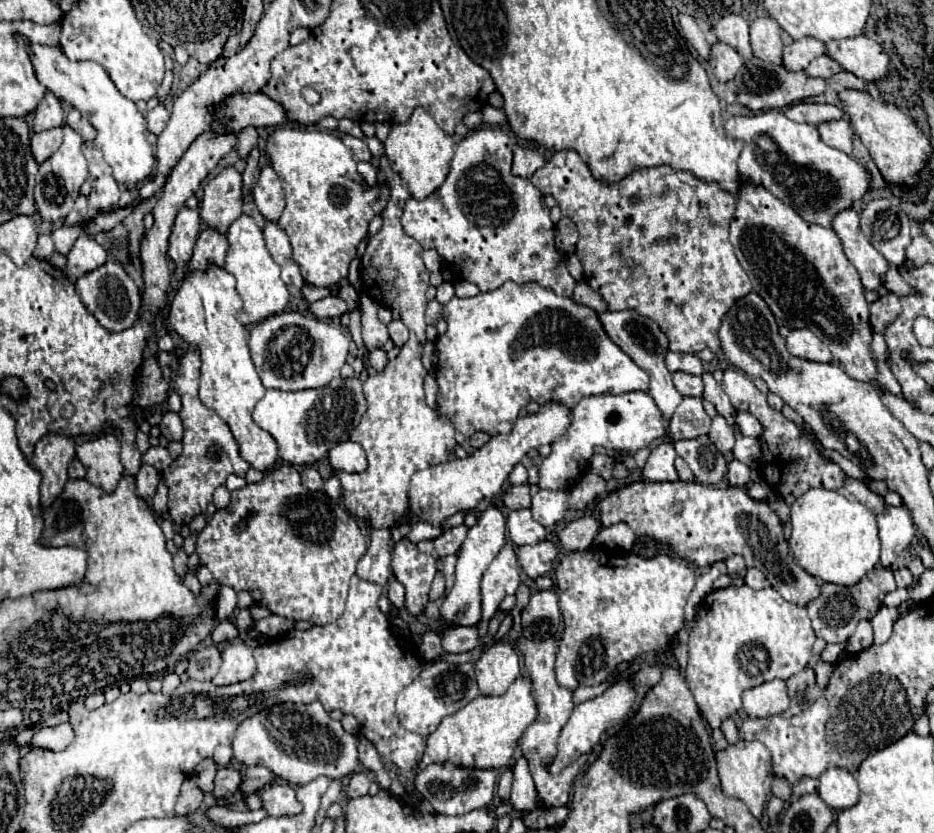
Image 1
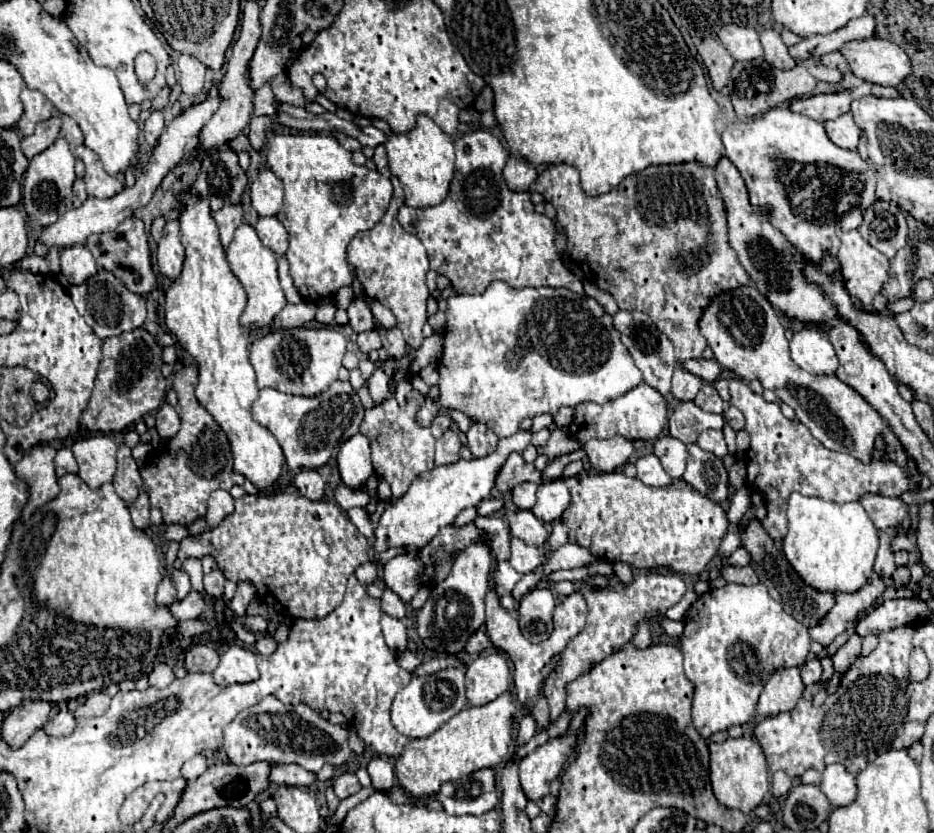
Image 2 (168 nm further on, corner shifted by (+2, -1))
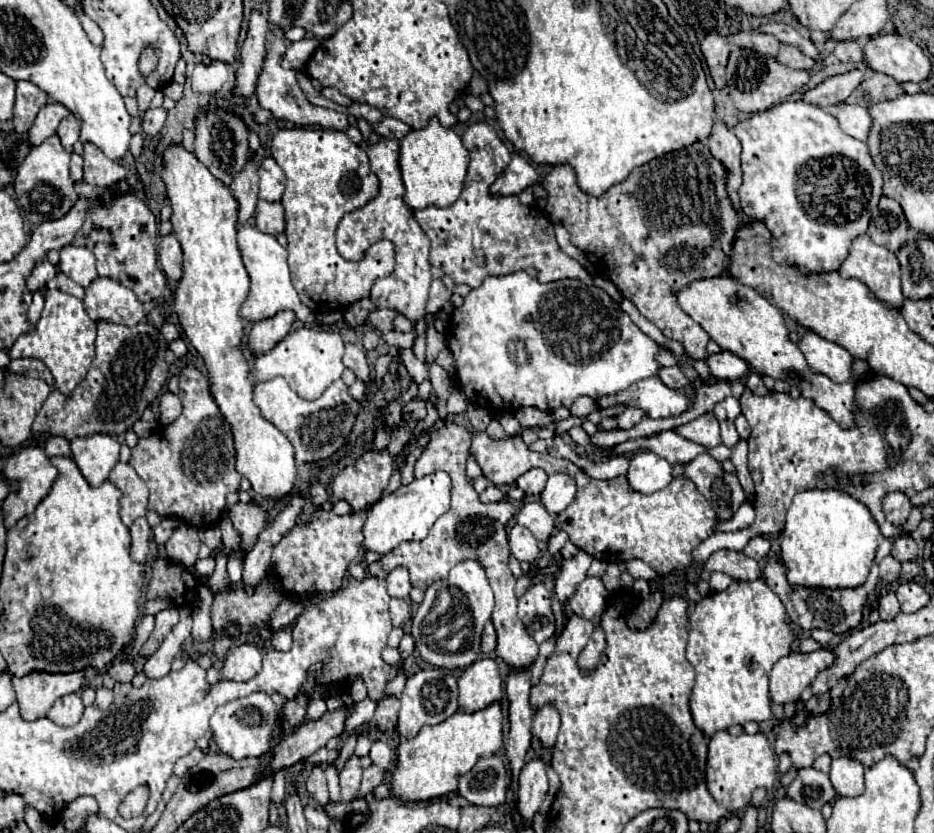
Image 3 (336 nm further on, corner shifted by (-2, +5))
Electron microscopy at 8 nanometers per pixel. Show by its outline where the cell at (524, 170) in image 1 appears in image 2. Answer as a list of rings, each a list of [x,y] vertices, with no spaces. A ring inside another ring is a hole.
[[[511,155],[507,159],[503,175],[505,175],[505,181],[509,183],[511,191],[527,191],[529,185],[537,179],[535,167],[527,159],[517,157],[517,155]]]

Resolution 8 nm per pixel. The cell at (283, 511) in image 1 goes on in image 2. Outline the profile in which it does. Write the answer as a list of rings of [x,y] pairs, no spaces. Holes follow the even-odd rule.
[[[285,485],[271,495],[243,495],[235,499],[235,511],[231,515],[201,535],[185,537],[179,551],[183,557],[195,559],[211,555],[229,581],[253,583],[257,597],[273,605],[277,613],[289,615],[291,619],[323,619],[341,605],[349,575],[369,559],[369,541],[357,531],[337,503],[311,501],[303,497],[295,485]]]

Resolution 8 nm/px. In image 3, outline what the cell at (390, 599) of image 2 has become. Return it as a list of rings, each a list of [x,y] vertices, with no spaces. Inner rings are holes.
[[[391,599],[389,613],[391,613],[393,627],[403,627],[411,619],[411,607],[405,599]]]

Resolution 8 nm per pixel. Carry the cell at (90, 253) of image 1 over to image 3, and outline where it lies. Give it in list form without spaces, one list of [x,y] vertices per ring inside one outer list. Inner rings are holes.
[[[67,245],[61,249],[61,261],[57,265],[69,279],[79,283],[81,287],[89,287],[89,283],[97,277],[95,257],[85,247]]]

